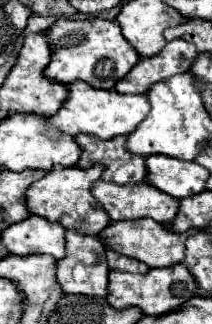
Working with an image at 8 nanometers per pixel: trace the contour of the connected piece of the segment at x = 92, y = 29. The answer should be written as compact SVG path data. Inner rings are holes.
M59 18L47 30L47 40L51 48L51 60L45 66L43 74L61 84L83 80L93 88L113 88L139 62L135 48L123 38L119 24L101 18L93 20ZM75 32L79 32L77 42L71 40Z

